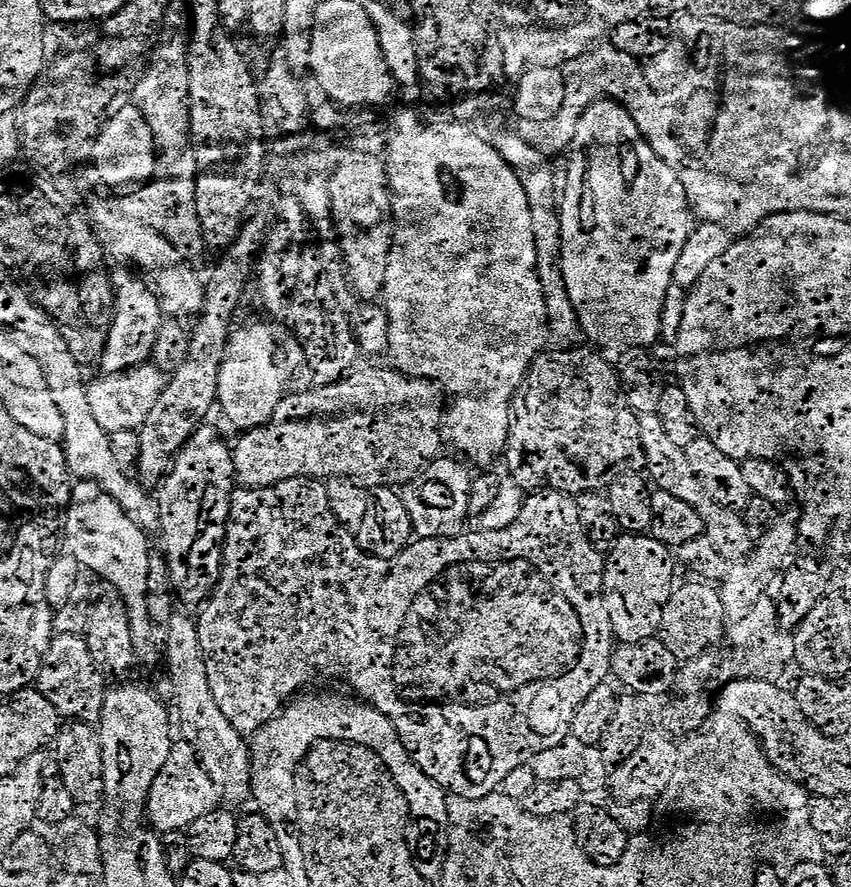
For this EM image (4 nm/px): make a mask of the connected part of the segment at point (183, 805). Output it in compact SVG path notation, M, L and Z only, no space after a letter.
M183 742L173 743L166 766L162 766L158 778L154 778L154 786L150 788L146 805L147 823L160 834L184 832L190 822L202 818L202 814L210 814L220 803L220 792L214 782L210 782L210 774L206 774L194 746Z

